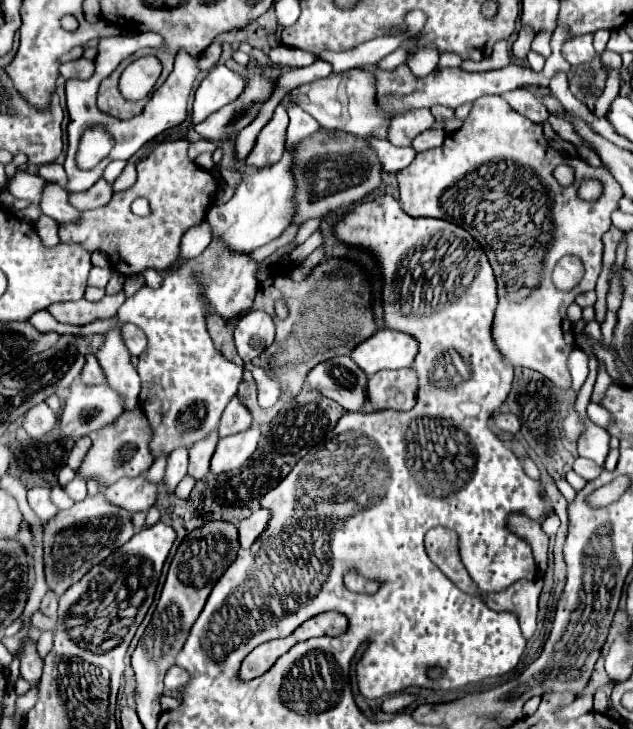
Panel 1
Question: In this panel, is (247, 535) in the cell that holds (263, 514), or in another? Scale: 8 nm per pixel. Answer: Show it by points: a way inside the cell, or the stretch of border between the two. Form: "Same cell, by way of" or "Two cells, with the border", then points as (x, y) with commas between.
Same cell, by way of (258, 525)

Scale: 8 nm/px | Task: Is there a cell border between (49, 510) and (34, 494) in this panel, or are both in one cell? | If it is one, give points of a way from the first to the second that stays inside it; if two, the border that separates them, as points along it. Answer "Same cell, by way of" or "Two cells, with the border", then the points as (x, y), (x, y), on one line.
Same cell, by way of (43, 499)

